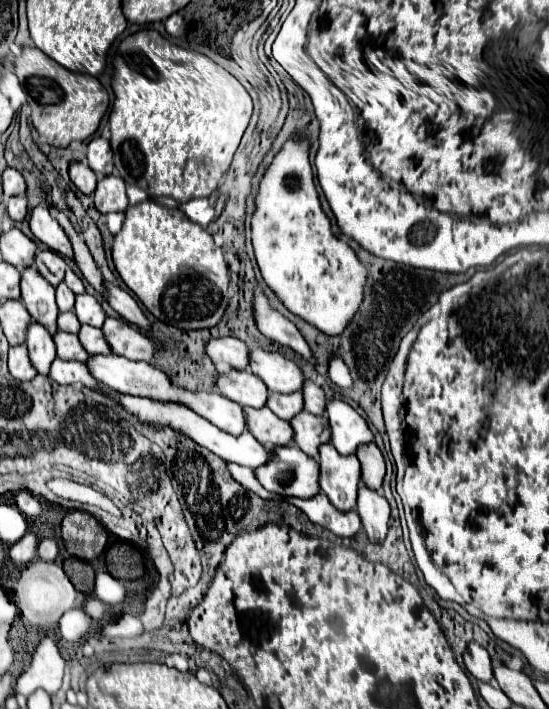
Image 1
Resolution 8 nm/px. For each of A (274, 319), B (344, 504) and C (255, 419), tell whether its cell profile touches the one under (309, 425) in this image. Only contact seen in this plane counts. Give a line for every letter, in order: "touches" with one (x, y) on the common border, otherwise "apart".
A: apart
B: touches (319, 447)
C: touches (293, 430)

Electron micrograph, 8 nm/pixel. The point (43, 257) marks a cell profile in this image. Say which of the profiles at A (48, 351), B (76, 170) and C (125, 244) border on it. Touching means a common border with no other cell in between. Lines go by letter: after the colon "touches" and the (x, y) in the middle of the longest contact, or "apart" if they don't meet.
A: apart
B: apart
C: apart

